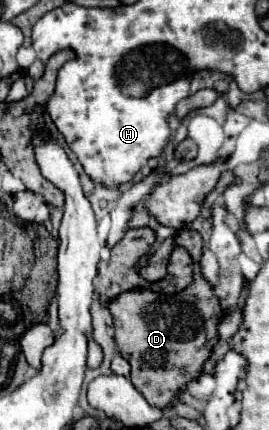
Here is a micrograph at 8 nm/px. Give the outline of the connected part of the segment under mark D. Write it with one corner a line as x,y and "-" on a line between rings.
190,227
178,229
146,259
138,273
148,281
158,281
158,269
166,269
174,247
184,247
194,263
194,279
184,291
176,295
160,295
150,289
132,289
110,301
110,313
114,317
112,327
116,331
114,339
120,355
132,365
130,379
148,403
160,409
166,409
176,395
186,391
190,381
200,377
202,365
218,341
218,325
222,319
220,301
198,267
202,255
202,237
198,231

